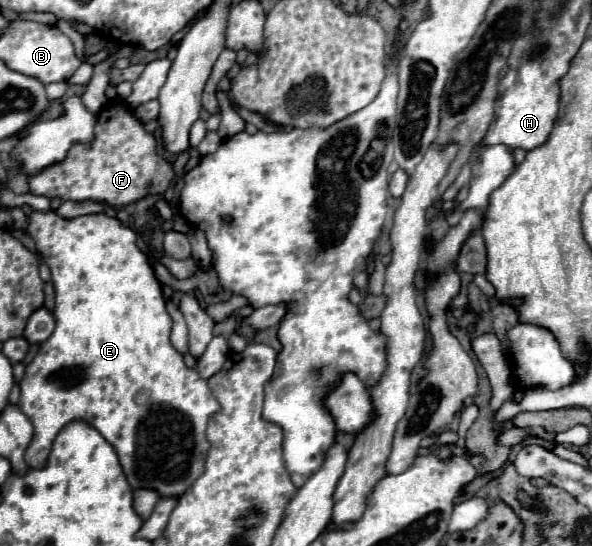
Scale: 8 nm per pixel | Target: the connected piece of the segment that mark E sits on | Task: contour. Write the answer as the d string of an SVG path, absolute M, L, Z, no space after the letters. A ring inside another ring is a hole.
M33 212L31 220L29 220L29 228L27 234L35 240L37 250L41 254L41 258L47 262L47 266L53 270L53 288L55 288L55 330L53 334L39 346L35 358L27 364L25 368L25 376L21 386L21 398L19 398L19 408L23 410L23 414L27 414L27 418L31 420L33 428L35 428L35 436L29 444L29 448L25 450L25 462L29 468L43 468L53 440L59 434L59 430L73 422L73 420L83 420L87 424L91 424L95 430L99 430L99 434L115 448L119 462L123 466L123 472L127 476L127 482L133 490L137 488L149 488L155 490L161 498L181 498L185 494L185 490L203 474L205 470L205 458L207 458L207 450L209 450L209 442L205 438L205 430L207 430L207 422L213 414L219 412L219 402L215 400L215 396L211 394L207 380L201 380L197 370L187 368L183 362L183 356L171 346L169 342L169 332L171 332L171 316L165 310L165 300L161 294L161 284L155 278L155 272L151 268L151 264L147 262L147 256L137 248L135 244L135 232L131 228L125 228L117 218L109 218L105 214L91 214L91 216L79 216L73 220L65 220L61 216L57 216L57 212Z

